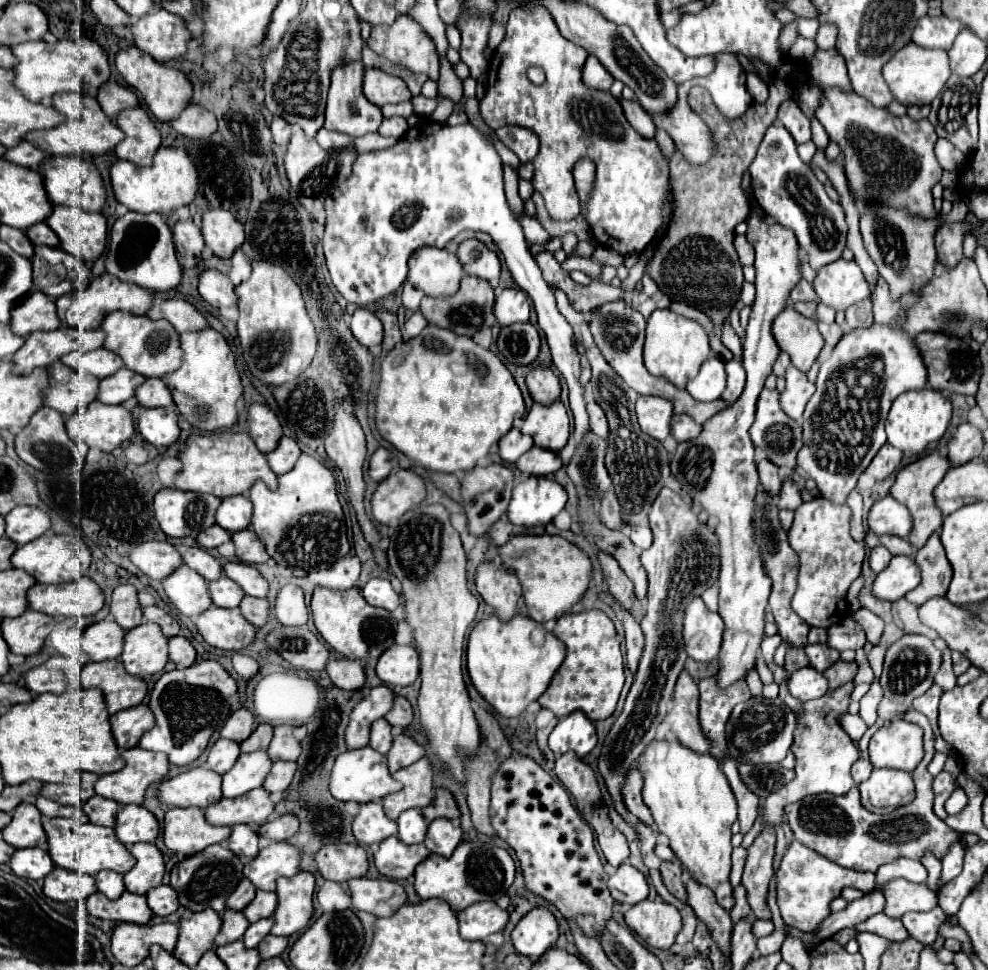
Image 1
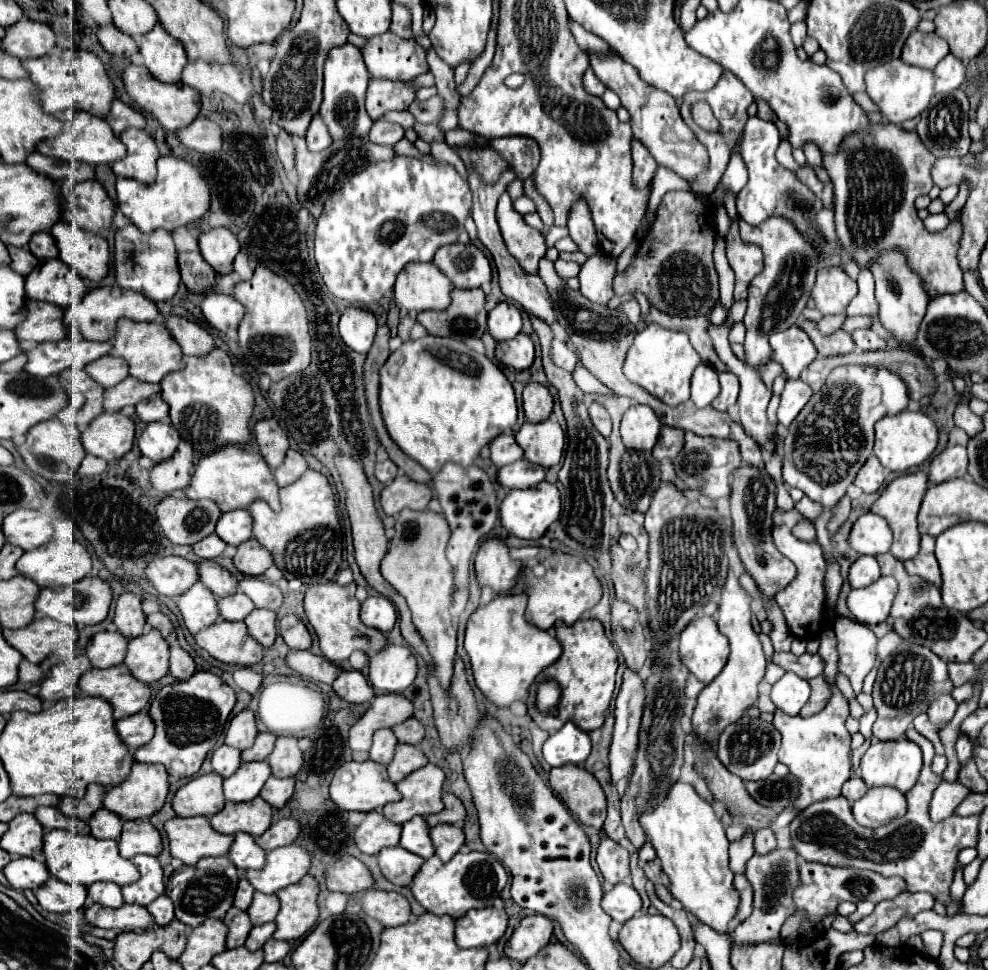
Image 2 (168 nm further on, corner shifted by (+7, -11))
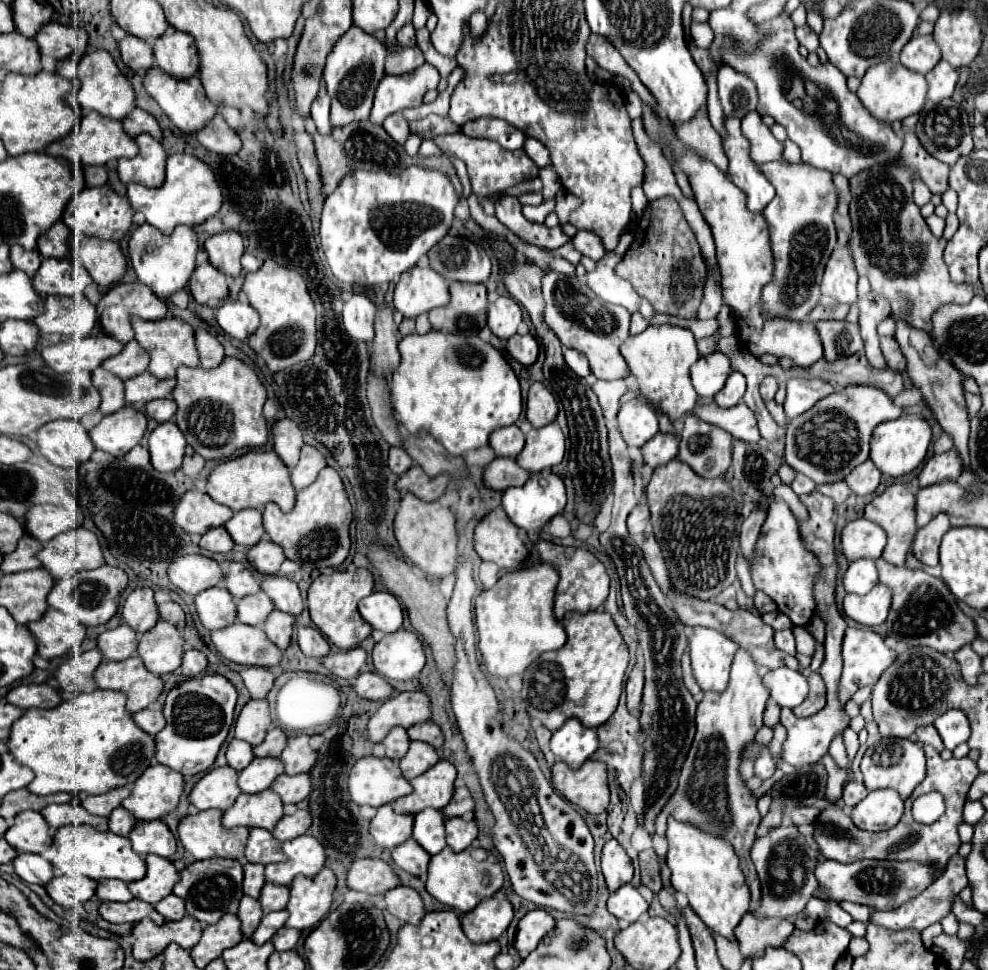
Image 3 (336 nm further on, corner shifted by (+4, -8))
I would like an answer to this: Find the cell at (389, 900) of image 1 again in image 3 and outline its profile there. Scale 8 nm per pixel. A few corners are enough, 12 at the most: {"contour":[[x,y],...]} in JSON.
{"contour":[[410,887],[386,891],[386,909],[404,923],[418,925],[426,913]]}

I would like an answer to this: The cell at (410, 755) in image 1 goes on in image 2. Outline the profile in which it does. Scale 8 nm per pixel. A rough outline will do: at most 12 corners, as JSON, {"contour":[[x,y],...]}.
{"contour":[[397,744],[389,778],[397,784],[427,764],[427,756],[409,744]]}

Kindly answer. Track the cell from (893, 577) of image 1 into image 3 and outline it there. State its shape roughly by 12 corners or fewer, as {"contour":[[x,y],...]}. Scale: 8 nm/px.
{"contour":[[878,583],[866,595],[848,593],[844,613],[860,625],[888,617],[890,589]]}

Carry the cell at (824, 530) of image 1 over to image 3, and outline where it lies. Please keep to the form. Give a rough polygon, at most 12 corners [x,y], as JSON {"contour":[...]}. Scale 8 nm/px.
{"contour":[[772,501],[752,581],[794,625],[808,625],[822,563]]}

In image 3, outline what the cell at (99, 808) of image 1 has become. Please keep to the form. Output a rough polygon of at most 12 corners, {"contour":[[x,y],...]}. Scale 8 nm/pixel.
{"contour":[[124,807],[108,817],[108,829],[118,835],[128,835],[136,819]]}

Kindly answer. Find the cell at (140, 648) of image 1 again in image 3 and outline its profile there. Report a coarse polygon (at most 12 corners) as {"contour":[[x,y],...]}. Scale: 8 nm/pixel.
{"contour":[[160,619],[146,631],[138,657],[154,675],[180,667],[184,639]]}

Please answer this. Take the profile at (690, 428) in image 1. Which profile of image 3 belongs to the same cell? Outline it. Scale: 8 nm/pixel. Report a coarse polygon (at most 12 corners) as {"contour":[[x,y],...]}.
{"contour":[[658,433],[642,447],[650,467],[670,463],[678,455],[680,437]]}

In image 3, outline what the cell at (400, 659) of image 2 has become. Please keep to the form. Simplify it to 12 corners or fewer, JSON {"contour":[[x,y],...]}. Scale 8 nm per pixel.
{"contour":[[394,631],[374,645],[382,677],[410,681],[426,657],[416,633]]}

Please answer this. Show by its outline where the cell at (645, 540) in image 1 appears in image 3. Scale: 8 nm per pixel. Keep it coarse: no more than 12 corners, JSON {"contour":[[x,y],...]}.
{"contour":[[647,505],[628,515],[628,533],[638,535],[650,521]]}

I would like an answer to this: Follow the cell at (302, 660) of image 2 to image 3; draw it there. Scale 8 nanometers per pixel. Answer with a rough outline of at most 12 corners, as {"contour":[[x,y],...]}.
{"contour":[[360,647],[322,657],[322,665],[340,679],[354,679],[364,663]]}

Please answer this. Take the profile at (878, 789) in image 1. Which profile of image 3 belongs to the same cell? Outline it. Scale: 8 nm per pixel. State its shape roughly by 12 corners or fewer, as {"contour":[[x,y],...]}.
{"contour":[[876,789],[852,809],[866,831],[900,821],[904,801],[894,789]]}

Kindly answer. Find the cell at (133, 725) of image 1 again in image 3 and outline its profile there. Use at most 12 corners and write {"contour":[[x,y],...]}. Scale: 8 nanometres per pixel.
{"contour":[[156,709],[132,715],[134,723],[148,735],[164,729],[164,715]]}

